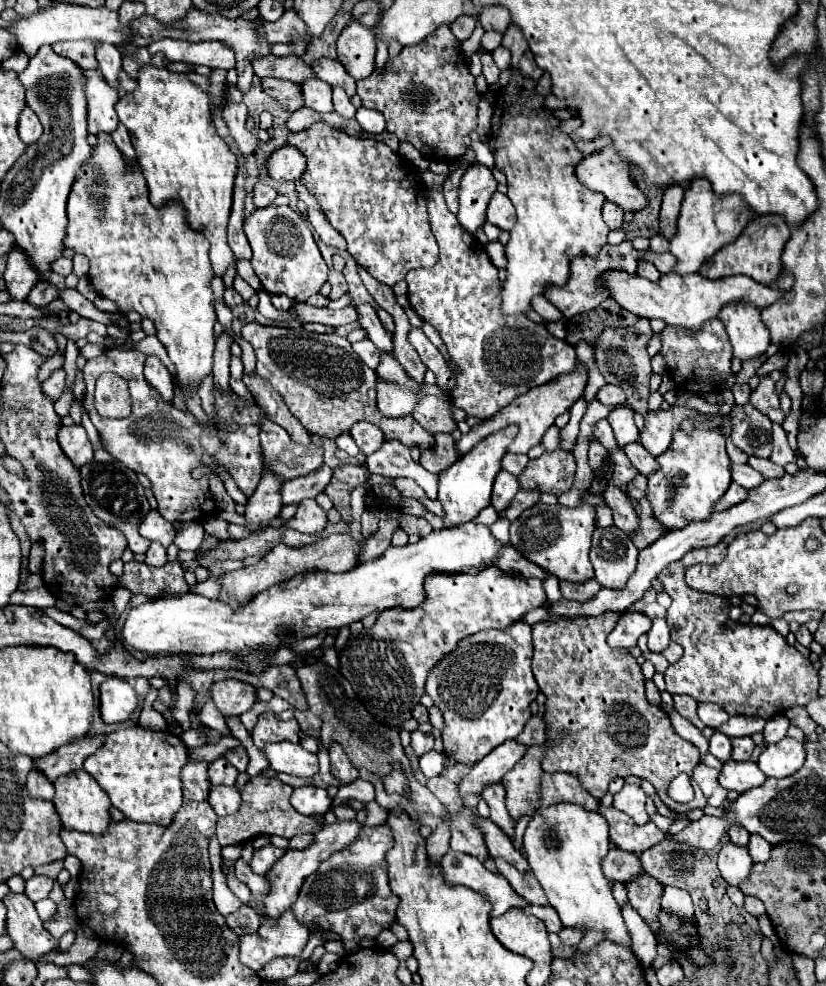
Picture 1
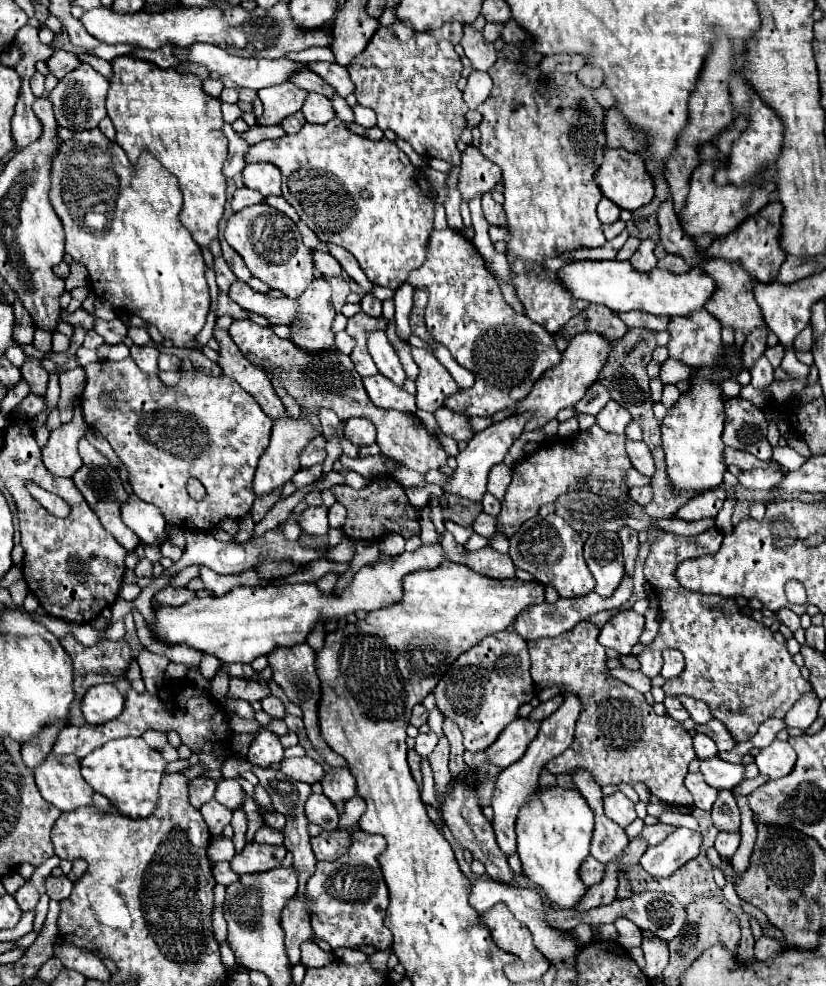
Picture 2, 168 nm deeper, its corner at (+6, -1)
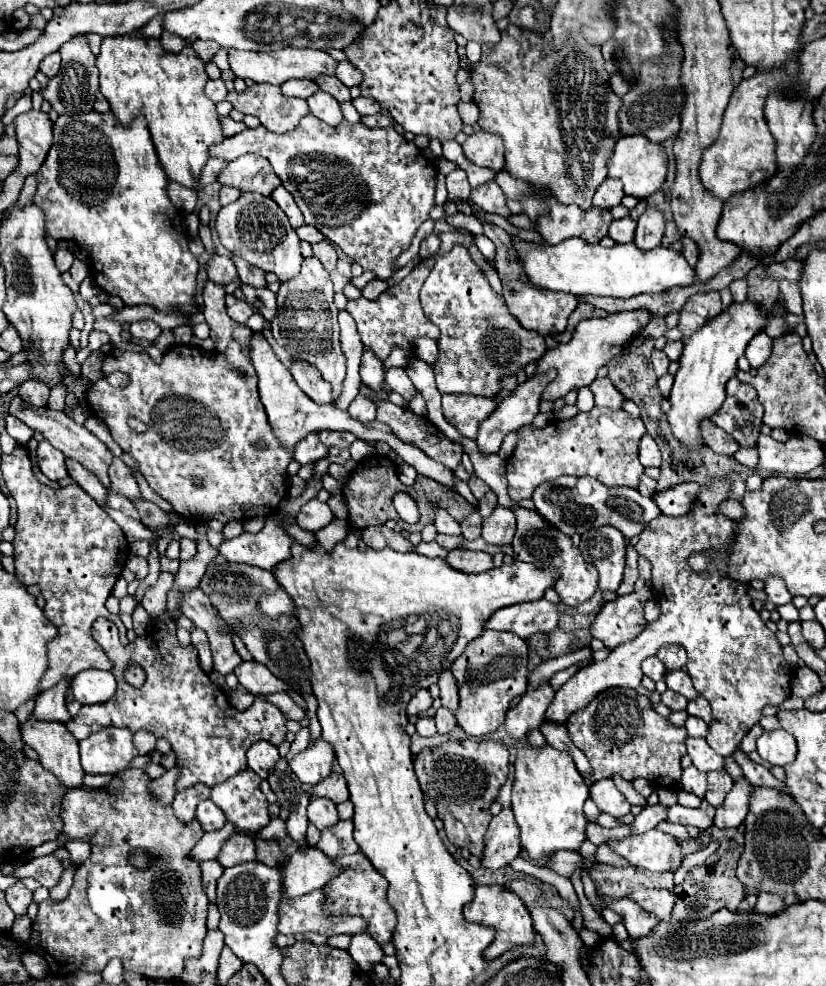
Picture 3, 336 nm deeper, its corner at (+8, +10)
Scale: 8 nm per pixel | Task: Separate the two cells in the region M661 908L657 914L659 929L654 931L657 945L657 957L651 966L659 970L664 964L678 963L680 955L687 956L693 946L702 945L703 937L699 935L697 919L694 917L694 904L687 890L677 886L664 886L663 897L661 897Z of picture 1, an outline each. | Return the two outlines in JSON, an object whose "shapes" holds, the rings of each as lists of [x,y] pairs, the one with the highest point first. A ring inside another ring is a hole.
{"shapes":[[[[664,886],[661,908],[678,917],[694,917],[694,904],[687,890],[677,886]]],[[[665,910],[657,914],[659,929],[654,931],[657,945],[657,957],[651,966],[659,970],[664,964],[678,963],[680,955],[687,956],[693,946],[702,945],[695,917],[678,917]]]]}

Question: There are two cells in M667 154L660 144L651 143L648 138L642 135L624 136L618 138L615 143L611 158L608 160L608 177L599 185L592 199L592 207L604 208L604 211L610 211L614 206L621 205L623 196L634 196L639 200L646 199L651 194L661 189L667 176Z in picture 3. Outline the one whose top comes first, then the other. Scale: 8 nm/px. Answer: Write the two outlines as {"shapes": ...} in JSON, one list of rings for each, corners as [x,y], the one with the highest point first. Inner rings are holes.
{"shapes":[[[[622,135],[608,160],[608,177],[623,183],[625,195],[639,200],[646,199],[663,187],[668,172],[667,160],[667,154],[660,144],[651,143],[642,135]]],[[[607,177],[597,188],[592,199],[592,207],[604,208],[604,211],[610,211],[614,206],[621,205],[623,196],[626,196],[623,183],[620,183],[620,180]]]]}

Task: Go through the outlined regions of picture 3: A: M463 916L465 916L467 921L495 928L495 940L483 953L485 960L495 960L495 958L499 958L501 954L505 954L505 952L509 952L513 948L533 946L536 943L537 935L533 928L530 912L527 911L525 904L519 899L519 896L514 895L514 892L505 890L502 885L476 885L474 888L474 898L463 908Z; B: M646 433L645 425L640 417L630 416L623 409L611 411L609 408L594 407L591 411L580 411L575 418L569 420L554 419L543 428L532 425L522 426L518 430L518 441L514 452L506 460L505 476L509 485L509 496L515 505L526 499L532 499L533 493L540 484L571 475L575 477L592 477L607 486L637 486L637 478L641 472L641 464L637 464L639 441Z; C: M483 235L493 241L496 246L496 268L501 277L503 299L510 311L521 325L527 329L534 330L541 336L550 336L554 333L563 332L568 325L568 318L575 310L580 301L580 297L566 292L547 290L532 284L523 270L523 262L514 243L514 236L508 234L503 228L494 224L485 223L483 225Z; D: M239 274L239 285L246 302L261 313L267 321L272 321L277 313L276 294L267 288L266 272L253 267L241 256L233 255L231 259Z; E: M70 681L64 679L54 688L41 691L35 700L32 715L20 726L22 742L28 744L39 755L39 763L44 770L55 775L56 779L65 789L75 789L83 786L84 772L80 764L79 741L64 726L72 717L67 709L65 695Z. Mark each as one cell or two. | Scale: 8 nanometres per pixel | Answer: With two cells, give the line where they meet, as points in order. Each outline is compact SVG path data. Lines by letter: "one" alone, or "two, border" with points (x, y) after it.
A: one
B: one
C: one
D: two, border (239, 281), (244, 280), (255, 287), (266, 287)
E: two, border (32, 714), (36, 719), (58, 721), (63, 725)

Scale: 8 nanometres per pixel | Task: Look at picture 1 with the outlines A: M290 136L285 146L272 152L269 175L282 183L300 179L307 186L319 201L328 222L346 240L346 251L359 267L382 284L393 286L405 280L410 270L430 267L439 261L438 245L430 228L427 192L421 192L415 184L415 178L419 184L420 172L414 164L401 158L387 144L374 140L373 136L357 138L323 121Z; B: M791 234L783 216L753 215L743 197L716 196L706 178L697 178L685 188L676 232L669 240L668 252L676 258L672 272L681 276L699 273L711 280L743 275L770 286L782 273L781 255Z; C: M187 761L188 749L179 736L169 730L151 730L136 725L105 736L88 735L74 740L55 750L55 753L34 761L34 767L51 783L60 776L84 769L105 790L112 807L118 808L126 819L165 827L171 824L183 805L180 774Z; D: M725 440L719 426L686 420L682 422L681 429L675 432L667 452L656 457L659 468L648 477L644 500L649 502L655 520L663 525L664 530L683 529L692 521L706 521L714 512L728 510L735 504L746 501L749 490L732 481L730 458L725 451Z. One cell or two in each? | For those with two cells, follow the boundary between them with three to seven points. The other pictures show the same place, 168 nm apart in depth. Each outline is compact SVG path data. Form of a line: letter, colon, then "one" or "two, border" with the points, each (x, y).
A: two, border (288, 143), (293, 144), (306, 158), (306, 168), (299, 176), (300, 178)
B: two, border (753, 215), (744, 225), (740, 234), (733, 241), (721, 247), (698, 272)
C: two, border (104, 736), (102, 744), (83, 760), (83, 768)
D: two, border (732, 481), (714, 504), (714, 511)

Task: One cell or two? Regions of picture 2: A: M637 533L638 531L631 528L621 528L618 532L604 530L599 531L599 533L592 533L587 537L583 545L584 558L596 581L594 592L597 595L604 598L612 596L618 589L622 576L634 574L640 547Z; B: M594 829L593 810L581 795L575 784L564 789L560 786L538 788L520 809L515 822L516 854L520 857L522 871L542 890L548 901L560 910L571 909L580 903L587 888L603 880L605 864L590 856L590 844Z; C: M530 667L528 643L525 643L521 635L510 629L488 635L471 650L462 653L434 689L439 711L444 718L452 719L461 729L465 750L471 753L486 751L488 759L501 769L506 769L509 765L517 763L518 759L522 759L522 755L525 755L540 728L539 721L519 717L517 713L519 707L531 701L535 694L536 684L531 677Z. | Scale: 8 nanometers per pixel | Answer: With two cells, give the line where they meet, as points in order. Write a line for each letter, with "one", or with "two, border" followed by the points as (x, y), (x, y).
A: two, border (618, 532), (618, 538), (621, 543), (623, 570), (626, 574)
B: two, border (589, 856), (580, 864), (578, 871), (580, 880), (587, 887)
C: two, border (517, 715), (500, 733), (486, 750)

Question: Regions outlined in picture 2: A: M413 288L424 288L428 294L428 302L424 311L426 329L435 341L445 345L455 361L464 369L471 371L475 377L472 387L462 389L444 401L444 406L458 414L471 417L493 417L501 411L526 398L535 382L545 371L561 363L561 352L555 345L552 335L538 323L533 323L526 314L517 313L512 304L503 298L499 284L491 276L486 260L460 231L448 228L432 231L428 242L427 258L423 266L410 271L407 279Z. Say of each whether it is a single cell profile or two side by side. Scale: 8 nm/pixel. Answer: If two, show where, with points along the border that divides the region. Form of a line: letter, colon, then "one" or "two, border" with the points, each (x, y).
A: one

